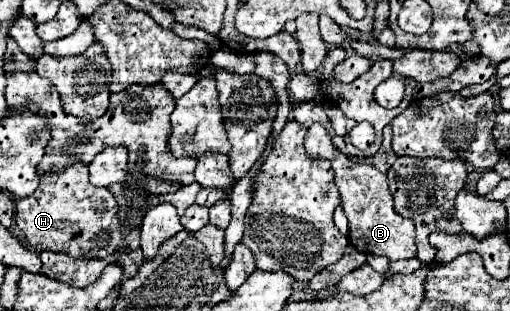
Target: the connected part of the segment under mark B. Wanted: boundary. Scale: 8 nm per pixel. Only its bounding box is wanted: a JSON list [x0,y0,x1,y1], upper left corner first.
[305,124,415,262]

